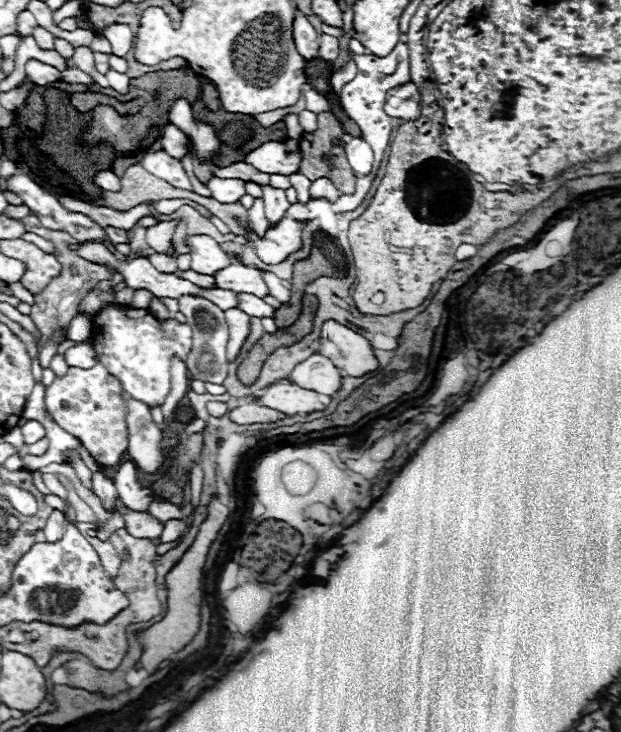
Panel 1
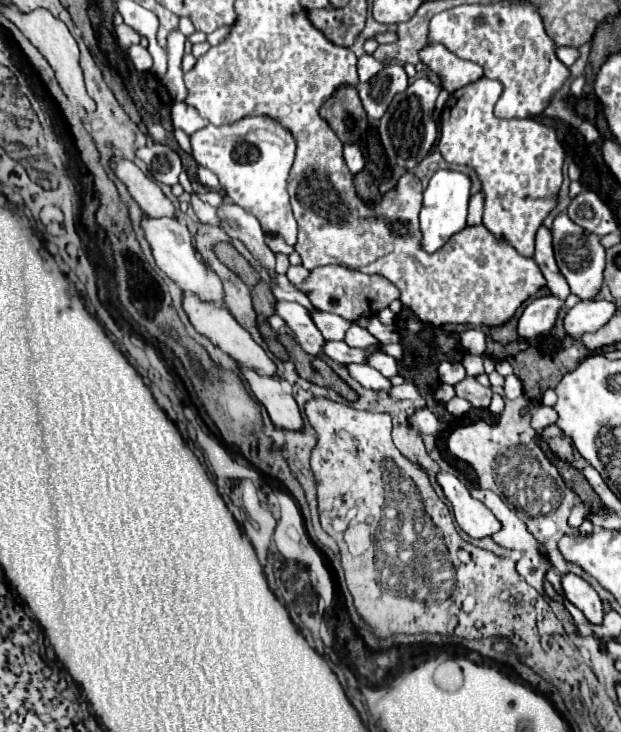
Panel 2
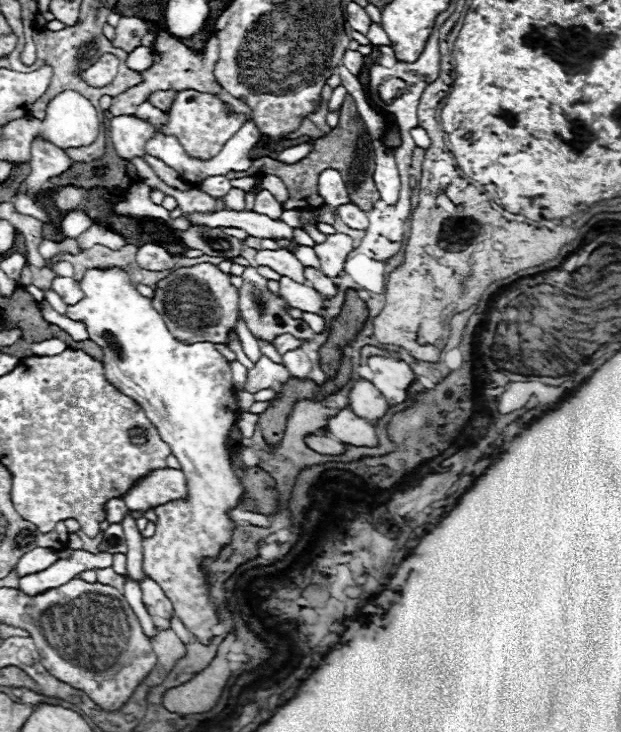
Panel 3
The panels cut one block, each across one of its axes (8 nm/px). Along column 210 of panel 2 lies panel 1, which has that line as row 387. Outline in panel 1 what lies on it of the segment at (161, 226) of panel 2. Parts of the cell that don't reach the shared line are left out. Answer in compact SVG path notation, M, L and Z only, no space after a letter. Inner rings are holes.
M288 380L272 384L266 394L258 400L258 404L264 404L268 408L276 408L282 414L308 414L314 410L324 410L330 404L330 396L304 390L298 384L292 384Z

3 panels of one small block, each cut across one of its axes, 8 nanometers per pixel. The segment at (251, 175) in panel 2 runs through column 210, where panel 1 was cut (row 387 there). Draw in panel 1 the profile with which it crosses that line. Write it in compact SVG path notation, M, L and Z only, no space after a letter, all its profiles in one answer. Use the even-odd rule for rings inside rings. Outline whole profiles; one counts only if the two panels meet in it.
M110 306L92 318L92 346L96 358L120 378L126 392L154 408L162 406L170 392L170 356L186 362L192 350L192 328L174 318L158 322L146 308Z

